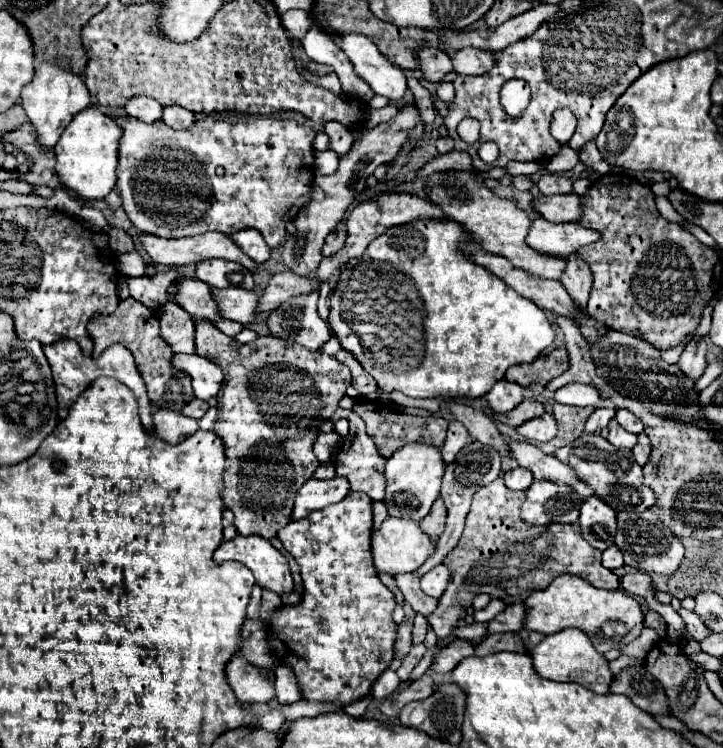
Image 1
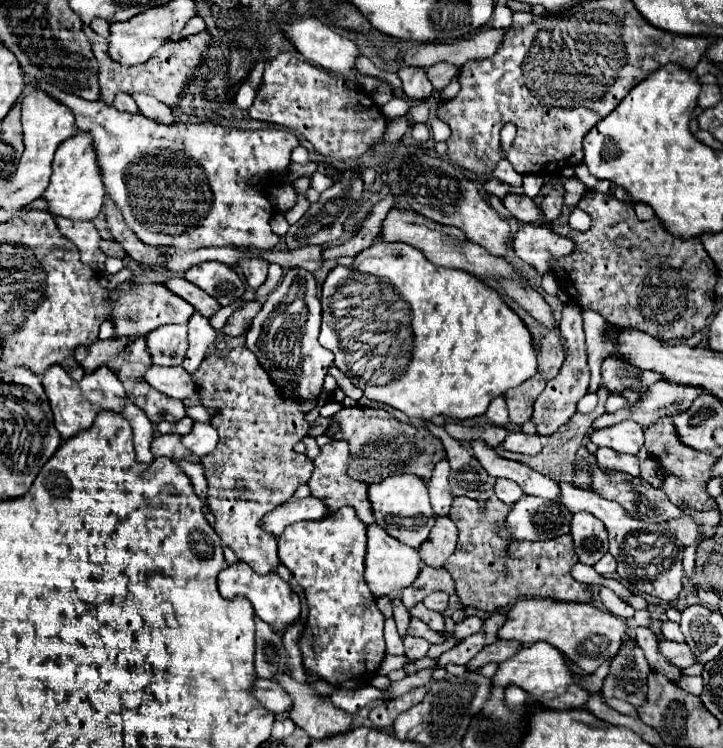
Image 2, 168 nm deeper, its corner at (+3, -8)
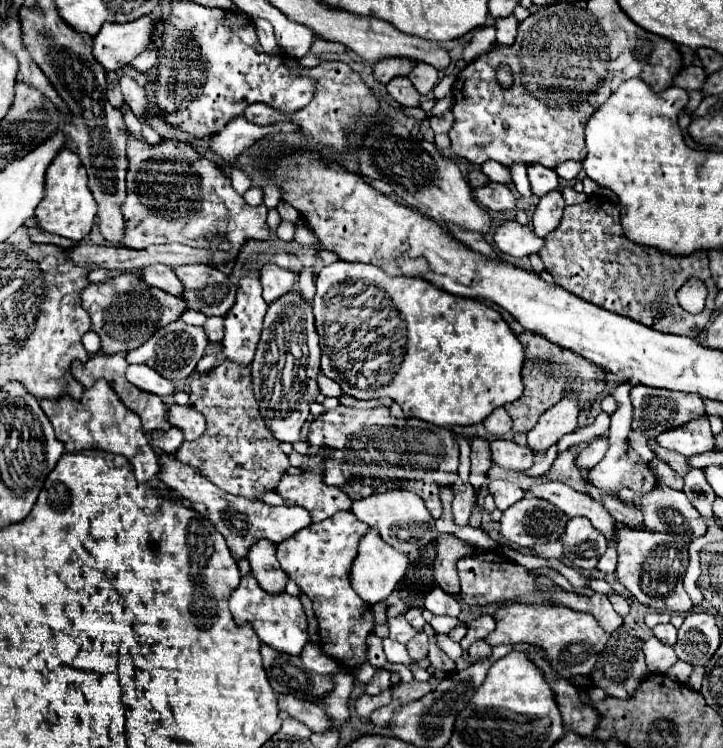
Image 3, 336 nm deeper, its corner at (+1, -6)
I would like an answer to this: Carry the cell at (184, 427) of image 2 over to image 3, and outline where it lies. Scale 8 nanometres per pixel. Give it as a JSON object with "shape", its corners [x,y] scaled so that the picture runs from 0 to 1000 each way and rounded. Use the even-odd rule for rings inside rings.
{"shape":[[[237,572],[231,578],[220,575],[220,578],[209,578],[209,591],[214,599],[231,604],[231,607],[242,607],[248,602],[248,596],[253,594],[253,578],[248,572]]]}

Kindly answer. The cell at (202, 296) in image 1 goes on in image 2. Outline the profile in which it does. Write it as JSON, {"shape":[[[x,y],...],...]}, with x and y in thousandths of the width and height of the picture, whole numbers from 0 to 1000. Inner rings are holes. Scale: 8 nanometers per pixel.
{"shape":[[[184,380],[173,390],[154,388],[151,390],[151,404],[154,404],[151,428],[159,436],[156,452],[170,452],[170,449],[173,452],[192,452],[192,449],[203,449],[217,436],[259,433],[264,420],[270,417],[261,404],[256,404],[253,398],[234,390],[225,380]]]}

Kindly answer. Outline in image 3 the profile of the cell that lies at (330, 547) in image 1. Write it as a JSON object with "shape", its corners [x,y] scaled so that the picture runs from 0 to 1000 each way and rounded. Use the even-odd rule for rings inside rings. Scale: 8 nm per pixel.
{"shape":[[[474,682],[447,698],[427,701],[383,730],[383,749],[389,751],[389,759],[433,802],[433,816],[441,829],[444,869],[485,898],[497,896],[508,885],[508,853],[519,842],[513,810],[491,794],[483,775],[497,722],[508,711],[508,701],[497,701],[485,682]]]}

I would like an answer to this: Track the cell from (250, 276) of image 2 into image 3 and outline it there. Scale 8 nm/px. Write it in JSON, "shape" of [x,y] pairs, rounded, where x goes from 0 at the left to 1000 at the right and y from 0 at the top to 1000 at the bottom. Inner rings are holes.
{"shape":[[[375,350],[358,361],[358,374],[364,380],[364,398],[369,406],[375,406],[378,401],[383,401],[386,396],[391,396],[394,390],[402,388],[405,364]]]}

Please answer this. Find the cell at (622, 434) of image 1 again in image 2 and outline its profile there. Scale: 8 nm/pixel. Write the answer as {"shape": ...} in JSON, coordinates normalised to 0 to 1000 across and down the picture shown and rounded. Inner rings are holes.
{"shape":[[[828,599],[823,610],[831,628],[837,631],[864,631],[873,636],[884,636],[884,615],[873,607],[853,607],[845,599]]]}

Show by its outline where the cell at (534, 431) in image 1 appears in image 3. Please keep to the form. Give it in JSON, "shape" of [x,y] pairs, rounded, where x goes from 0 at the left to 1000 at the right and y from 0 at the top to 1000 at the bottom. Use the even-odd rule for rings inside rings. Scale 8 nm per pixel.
{"shape":[[[687,586],[679,591],[682,615],[707,628],[732,628],[737,623],[740,604],[732,596],[718,596],[707,586]]]}

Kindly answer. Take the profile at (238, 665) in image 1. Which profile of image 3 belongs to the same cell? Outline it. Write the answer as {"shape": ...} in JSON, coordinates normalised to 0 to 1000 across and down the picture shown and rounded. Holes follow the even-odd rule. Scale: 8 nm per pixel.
{"shape":[[[383,928],[383,944],[402,960],[425,968],[430,979],[447,979],[447,973],[452,973],[452,955],[427,936],[416,936],[402,928]]]}

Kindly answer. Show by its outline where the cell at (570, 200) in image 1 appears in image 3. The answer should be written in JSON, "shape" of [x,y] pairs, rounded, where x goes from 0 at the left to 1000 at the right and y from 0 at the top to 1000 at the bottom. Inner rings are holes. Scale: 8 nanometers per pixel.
{"shape":[[[685,243],[674,246],[674,251],[657,254],[657,265],[676,281],[712,281],[715,275],[710,254],[704,254],[698,246]]]}

